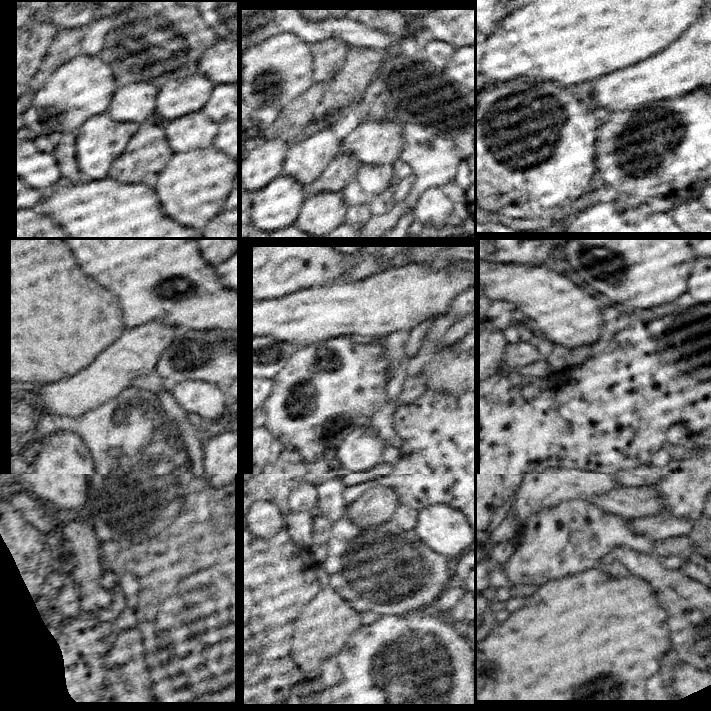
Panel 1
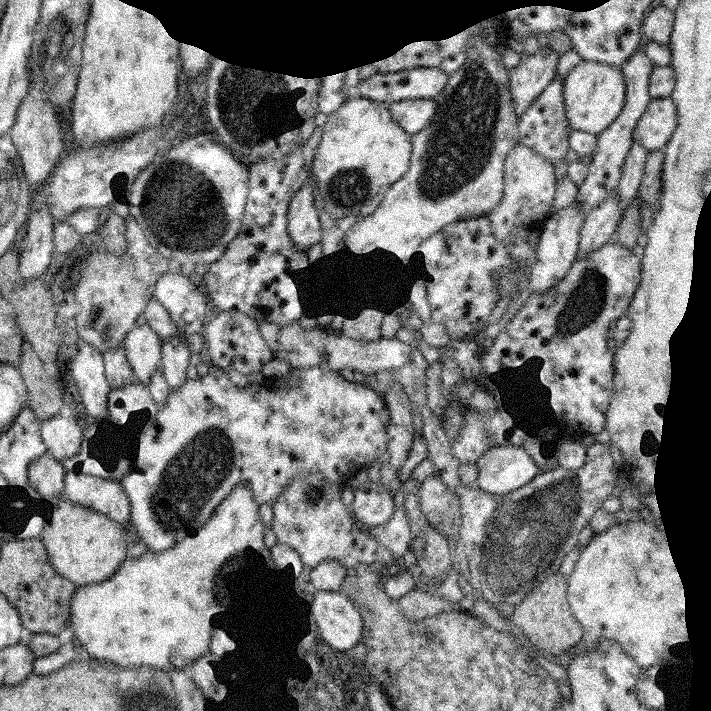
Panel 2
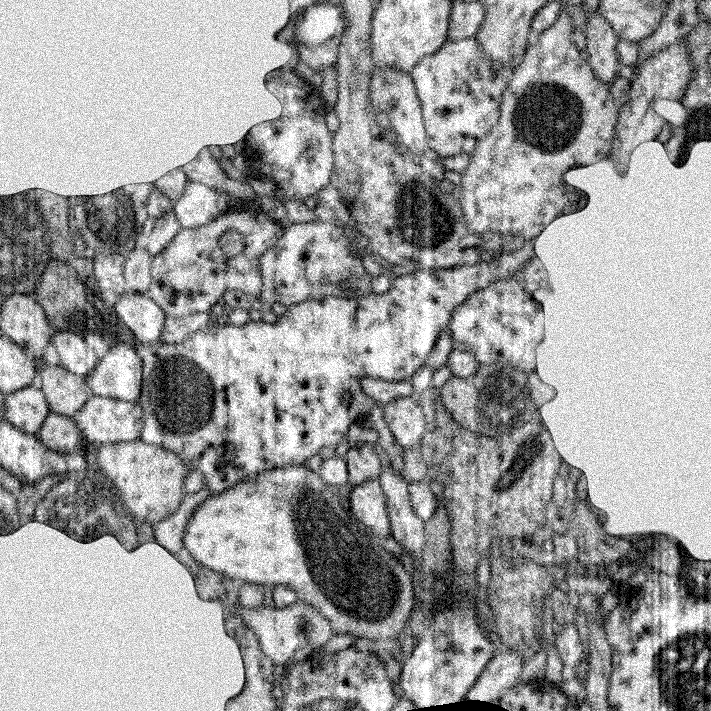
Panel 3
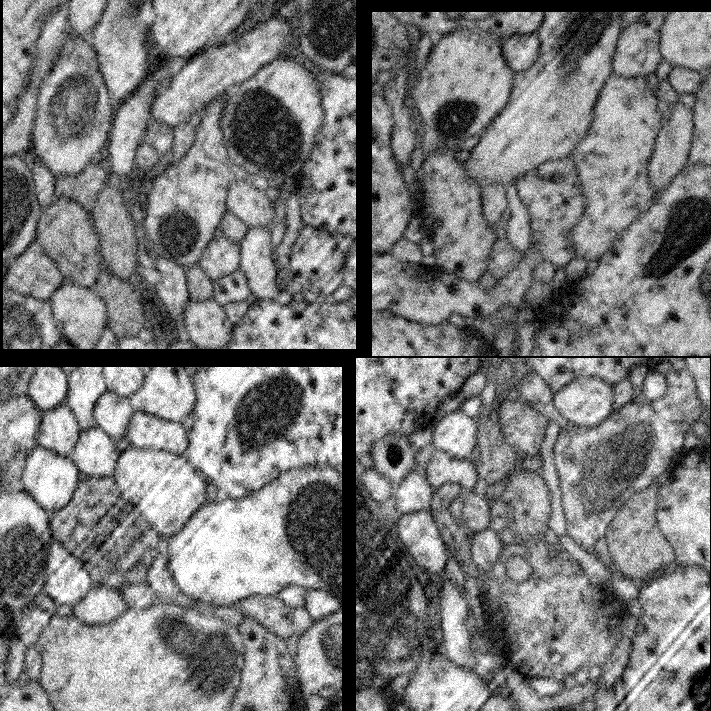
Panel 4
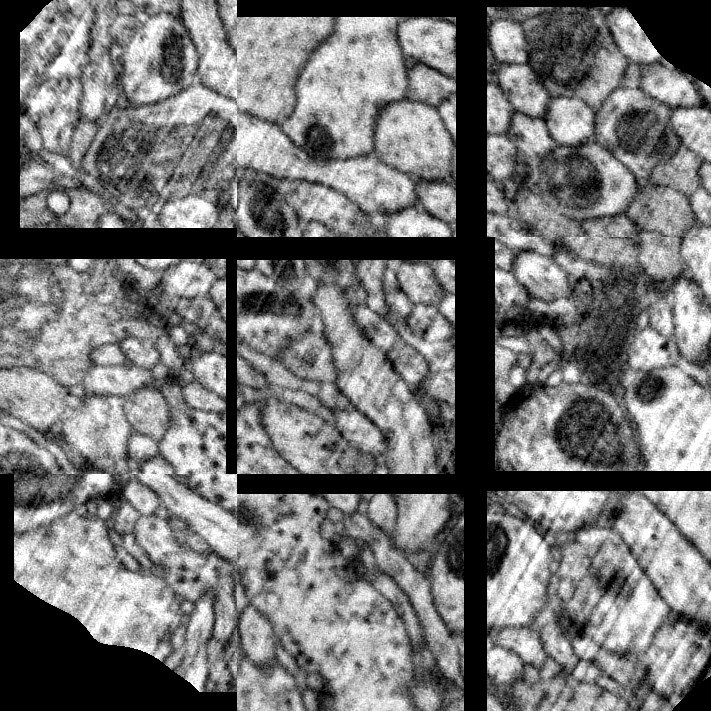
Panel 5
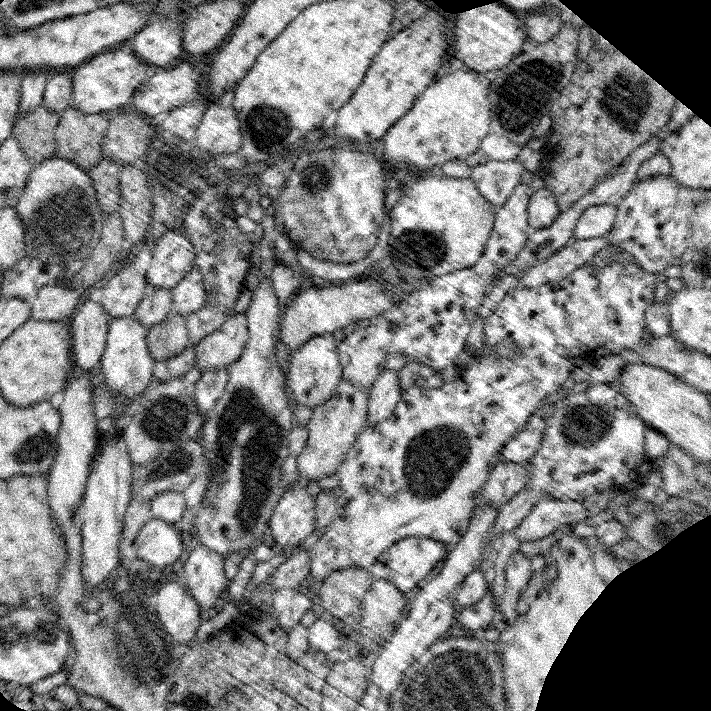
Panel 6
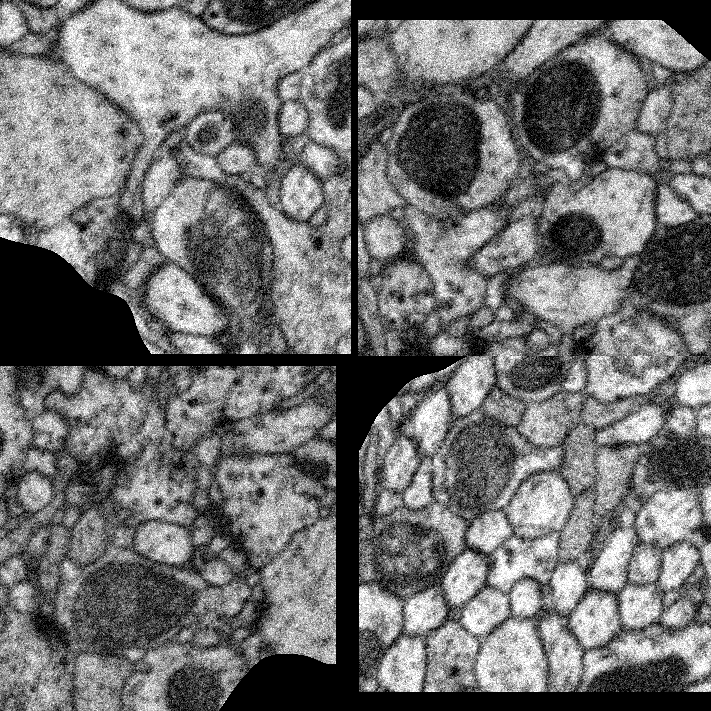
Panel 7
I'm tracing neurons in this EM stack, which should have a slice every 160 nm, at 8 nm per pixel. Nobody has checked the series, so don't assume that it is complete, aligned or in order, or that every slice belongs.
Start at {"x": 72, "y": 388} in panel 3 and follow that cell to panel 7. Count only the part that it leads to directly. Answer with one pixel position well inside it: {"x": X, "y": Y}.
{"x": 525, "y": 597}

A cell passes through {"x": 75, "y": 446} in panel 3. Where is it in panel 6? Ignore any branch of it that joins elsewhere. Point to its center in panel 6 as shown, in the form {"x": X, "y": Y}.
{"x": 4, "y": 318}

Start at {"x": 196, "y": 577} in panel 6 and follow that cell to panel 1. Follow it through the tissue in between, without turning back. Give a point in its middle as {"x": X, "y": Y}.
{"x": 264, "y": 449}

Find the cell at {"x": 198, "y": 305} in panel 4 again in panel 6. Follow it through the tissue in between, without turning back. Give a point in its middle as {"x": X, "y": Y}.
{"x": 167, "y": 340}

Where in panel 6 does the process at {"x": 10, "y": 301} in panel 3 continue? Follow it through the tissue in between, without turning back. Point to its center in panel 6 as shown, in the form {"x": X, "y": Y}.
{"x": 58, "y": 207}

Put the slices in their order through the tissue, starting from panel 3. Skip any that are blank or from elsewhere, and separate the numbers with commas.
3, 4, 2, 7, 1, 5, 6

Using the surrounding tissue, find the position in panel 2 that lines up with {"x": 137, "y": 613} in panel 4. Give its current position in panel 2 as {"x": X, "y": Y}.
{"x": 67, "y": 667}

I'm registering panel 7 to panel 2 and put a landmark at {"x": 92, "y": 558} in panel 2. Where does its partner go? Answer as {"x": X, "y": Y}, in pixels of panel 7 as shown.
{"x": 516, "y": 687}

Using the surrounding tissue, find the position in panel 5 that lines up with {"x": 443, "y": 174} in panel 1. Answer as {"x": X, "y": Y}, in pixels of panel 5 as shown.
{"x": 541, "y": 368}

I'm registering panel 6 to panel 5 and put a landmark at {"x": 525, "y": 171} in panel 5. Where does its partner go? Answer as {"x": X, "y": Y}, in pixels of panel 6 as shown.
{"x": 65, "y": 272}

